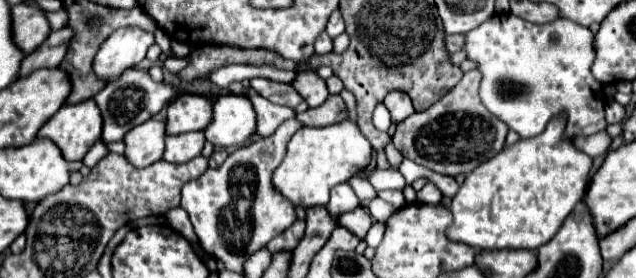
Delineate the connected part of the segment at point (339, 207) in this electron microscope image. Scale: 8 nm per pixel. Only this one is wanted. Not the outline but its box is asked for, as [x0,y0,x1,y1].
[327,183,359,217]

